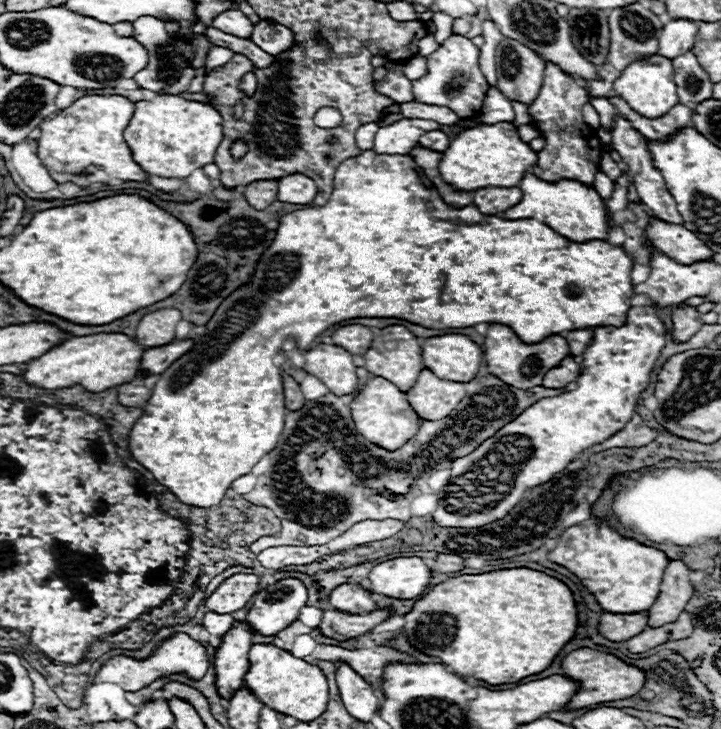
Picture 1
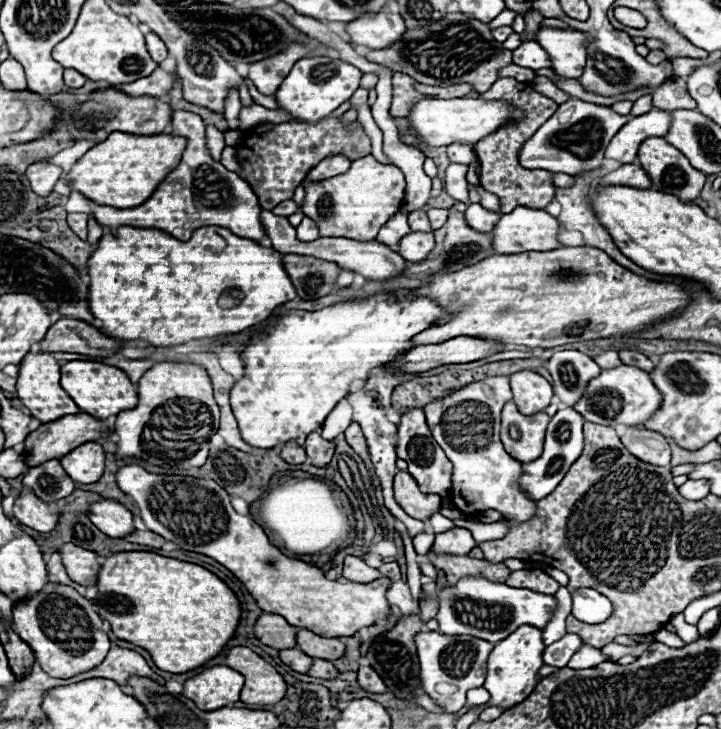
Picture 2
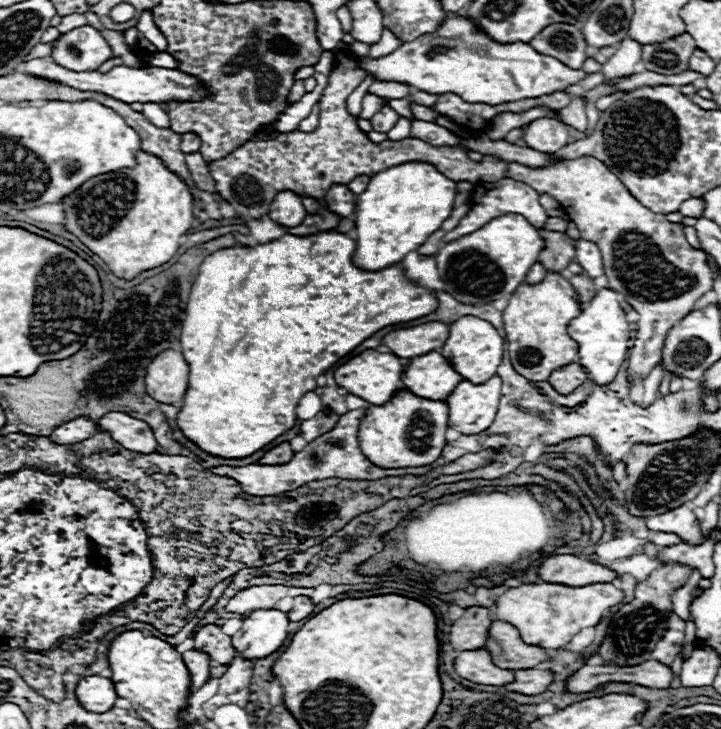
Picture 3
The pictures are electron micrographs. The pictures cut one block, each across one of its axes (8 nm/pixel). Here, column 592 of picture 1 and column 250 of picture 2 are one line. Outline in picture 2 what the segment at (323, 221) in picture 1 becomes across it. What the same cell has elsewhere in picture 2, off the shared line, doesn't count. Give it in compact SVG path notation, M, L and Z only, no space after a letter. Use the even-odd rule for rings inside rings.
M202 226L188 242L152 228L106 230L88 260L88 308L102 320L102 334L120 340L146 340L152 346L178 346L190 340L236 334L264 322L278 304L296 298L296 290L282 266L282 254L240 238L220 226Z

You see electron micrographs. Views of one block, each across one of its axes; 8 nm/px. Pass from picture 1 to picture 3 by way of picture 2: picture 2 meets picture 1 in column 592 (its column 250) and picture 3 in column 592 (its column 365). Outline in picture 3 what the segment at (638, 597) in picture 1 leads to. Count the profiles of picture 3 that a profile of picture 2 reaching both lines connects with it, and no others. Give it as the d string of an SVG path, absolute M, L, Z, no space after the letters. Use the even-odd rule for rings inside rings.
M528 584L520 588L508 588L496 600L496 620L510 622L520 630L526 644L542 646L546 650L566 646L580 630L600 624L606 610L620 604L624 592L614 584L588 584L588 586L564 586L564 584Z

